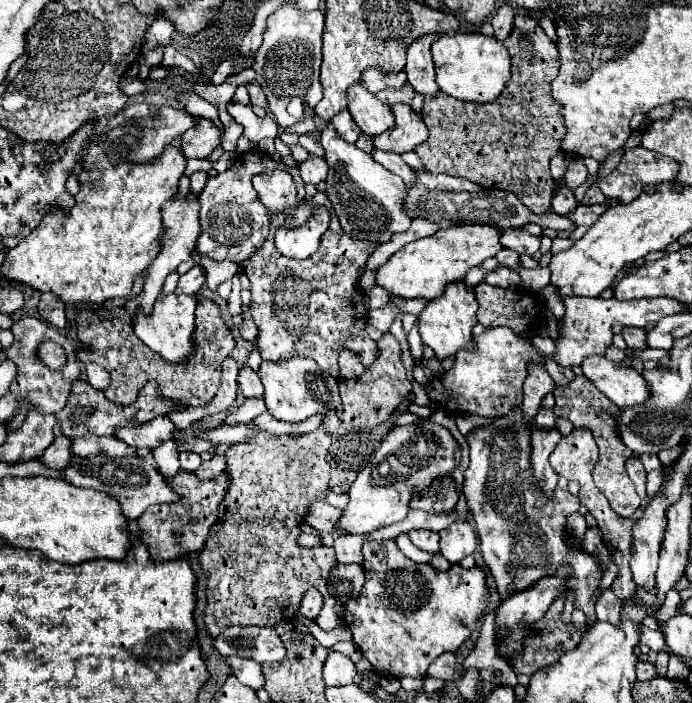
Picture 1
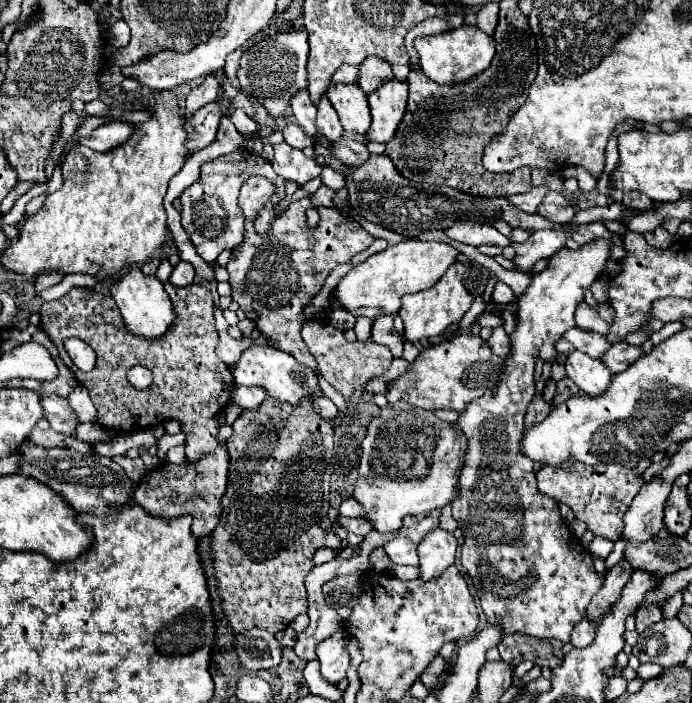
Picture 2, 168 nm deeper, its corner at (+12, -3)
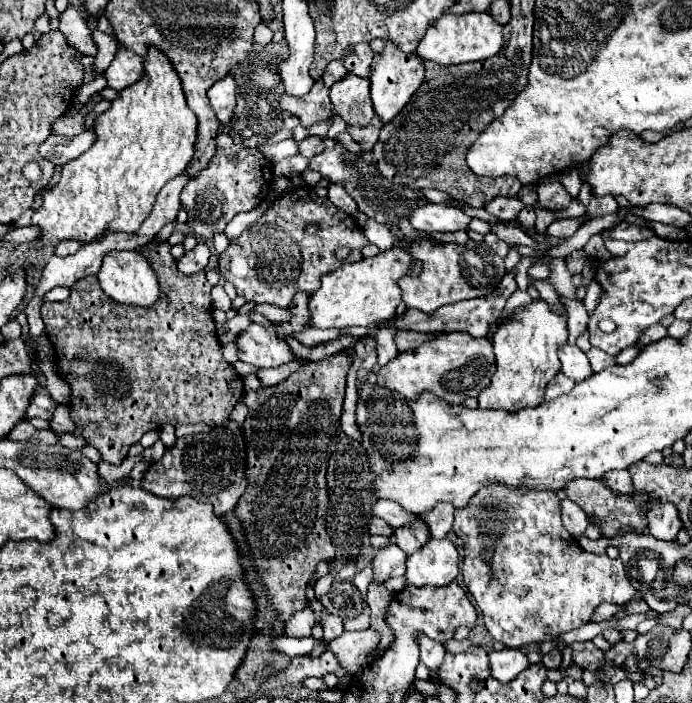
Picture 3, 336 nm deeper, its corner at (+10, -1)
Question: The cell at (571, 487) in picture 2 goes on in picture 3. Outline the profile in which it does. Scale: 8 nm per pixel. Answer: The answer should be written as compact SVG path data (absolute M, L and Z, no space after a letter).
M612 470L610 474L606 474L604 480L618 494L630 494L630 490L632 490L632 482L630 482L630 472L628 470Z

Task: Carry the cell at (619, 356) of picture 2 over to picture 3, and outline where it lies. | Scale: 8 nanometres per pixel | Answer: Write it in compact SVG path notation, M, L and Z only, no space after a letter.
M590 348L590 350L586 352L586 356L588 356L590 366L592 366L592 370L594 370L594 372L600 372L600 370L608 368L610 364L614 364L614 356L610 356L610 354L602 352L600 348Z

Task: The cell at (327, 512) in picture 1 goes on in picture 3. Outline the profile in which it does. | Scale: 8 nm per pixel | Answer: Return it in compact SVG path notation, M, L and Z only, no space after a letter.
M372 518L370 522L370 534L380 534L380 536L392 536L394 534L394 528L388 526L384 520L380 518Z

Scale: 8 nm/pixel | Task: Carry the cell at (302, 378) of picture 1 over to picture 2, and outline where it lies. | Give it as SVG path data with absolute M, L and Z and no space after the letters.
M250 346L244 350L242 358L234 366L234 382L242 386L258 386L264 388L266 394L278 402L288 402L292 406L298 406L304 398L316 398L320 394L318 376L308 366L296 362L294 356L272 348L272 346Z

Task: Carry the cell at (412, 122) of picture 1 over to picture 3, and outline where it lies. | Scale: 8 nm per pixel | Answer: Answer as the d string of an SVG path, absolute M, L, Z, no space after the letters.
M386 40L386 46L382 52L374 54L374 60L370 64L370 94L374 102L374 110L380 114L382 122L392 120L412 98L412 94L420 88L424 82L424 60L418 58L418 54L406 54L402 52L392 40Z

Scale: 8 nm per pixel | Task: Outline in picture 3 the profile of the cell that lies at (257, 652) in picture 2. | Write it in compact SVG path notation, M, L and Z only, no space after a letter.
M280 636L280 638L272 638L272 644L270 648L294 658L294 656L302 656L302 654L308 654L312 652L314 648L314 638L308 636L308 638L290 638L290 636Z

